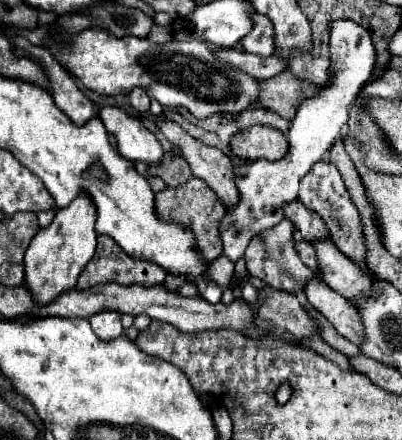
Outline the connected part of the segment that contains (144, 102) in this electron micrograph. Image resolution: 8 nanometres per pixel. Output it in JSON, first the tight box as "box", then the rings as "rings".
{"box":[130,87,150,113],"rings":[[[134,87],[130,91],[130,97],[132,97],[132,107],[136,109],[136,113],[146,113],[150,109],[150,97],[146,95],[142,87]]]}

